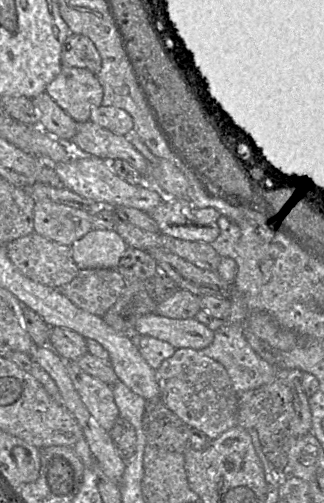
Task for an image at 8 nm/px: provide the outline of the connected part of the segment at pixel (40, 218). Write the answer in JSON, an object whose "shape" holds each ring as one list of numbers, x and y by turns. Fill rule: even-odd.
{"shape":[[36,201,34,232,48,240,71,247,91,231,91,215,66,205]]}

